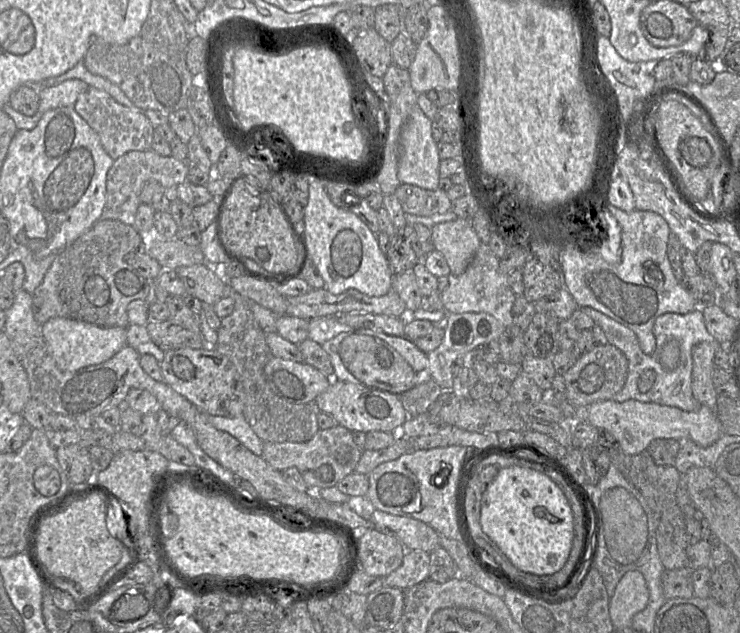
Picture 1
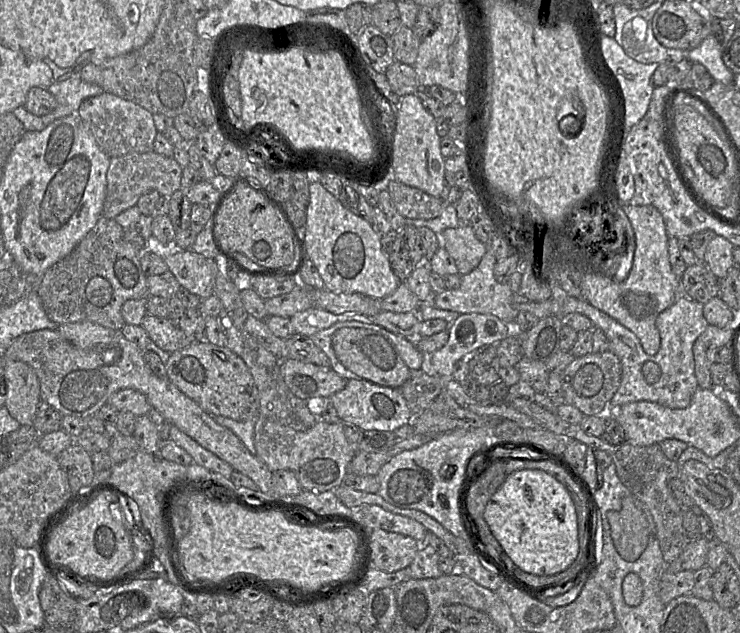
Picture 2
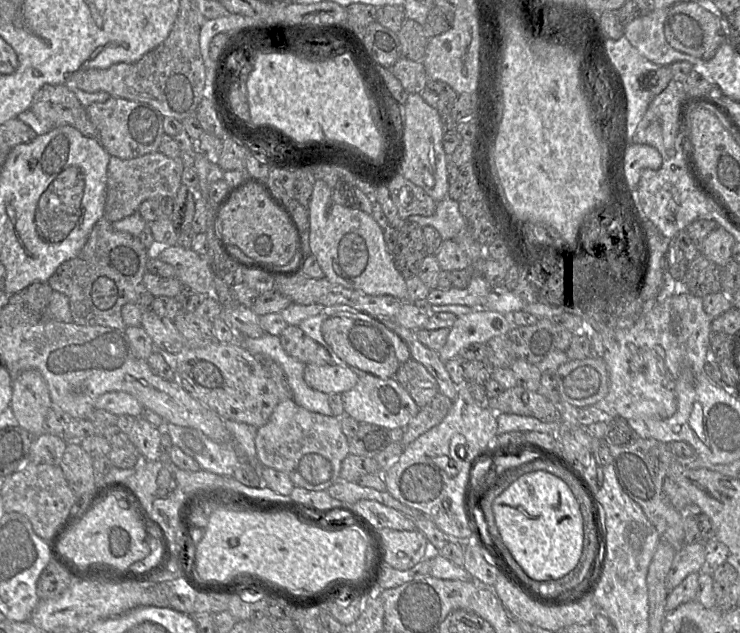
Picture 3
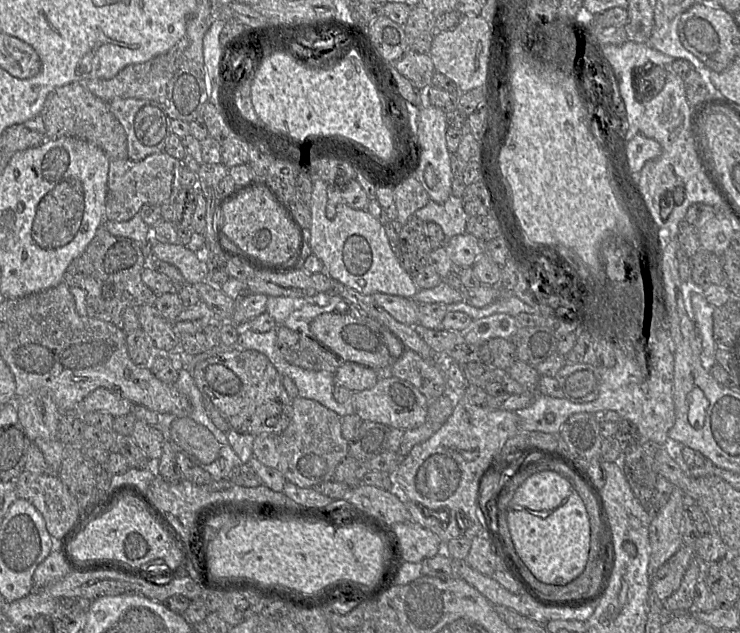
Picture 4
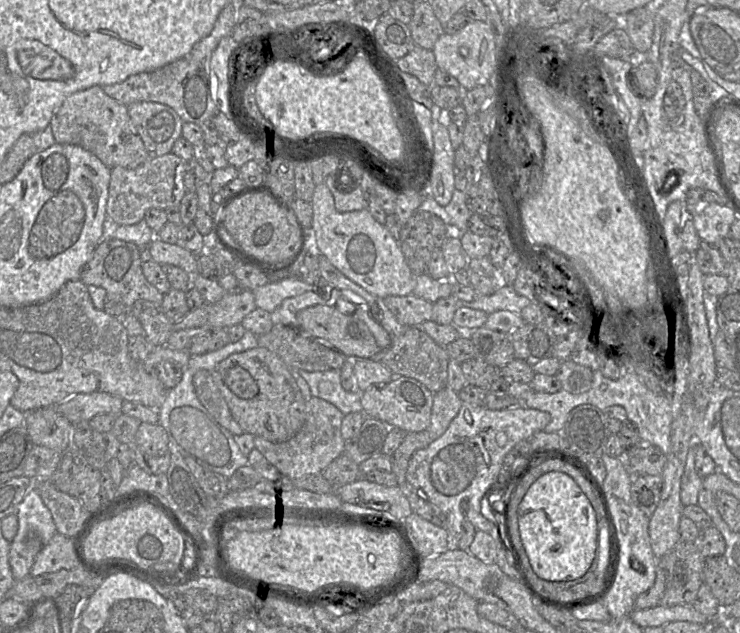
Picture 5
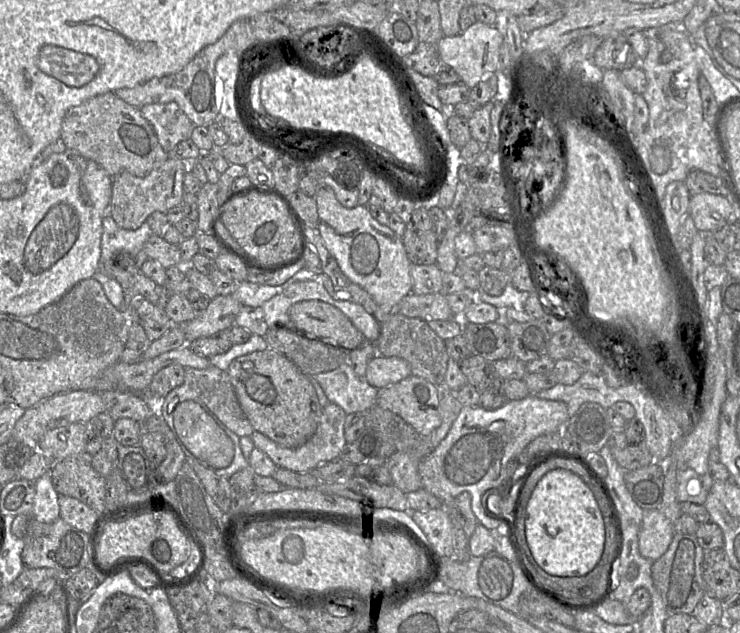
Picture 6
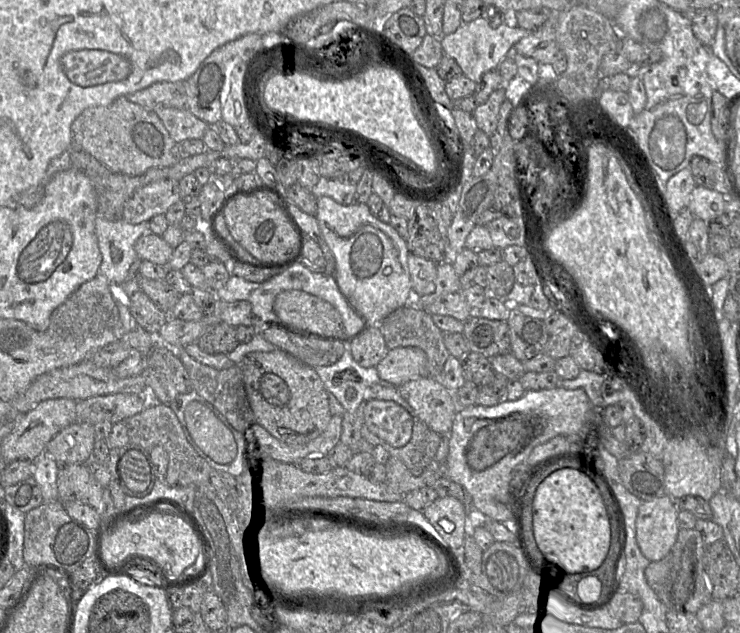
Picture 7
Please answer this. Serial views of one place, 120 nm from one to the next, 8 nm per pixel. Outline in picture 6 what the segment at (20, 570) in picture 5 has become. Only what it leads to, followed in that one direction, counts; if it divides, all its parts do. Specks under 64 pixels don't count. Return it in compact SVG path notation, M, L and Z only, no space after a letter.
M49 472L35 480L32 517L45 523L50 523L60 518L58 493L52 484Z

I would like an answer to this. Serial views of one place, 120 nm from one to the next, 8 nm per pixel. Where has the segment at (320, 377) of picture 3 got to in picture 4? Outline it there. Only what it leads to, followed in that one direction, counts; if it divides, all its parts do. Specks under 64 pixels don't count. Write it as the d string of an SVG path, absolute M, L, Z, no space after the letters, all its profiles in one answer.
M341 362L334 372L334 385L341 385L352 392L373 387L381 372L354 362Z

